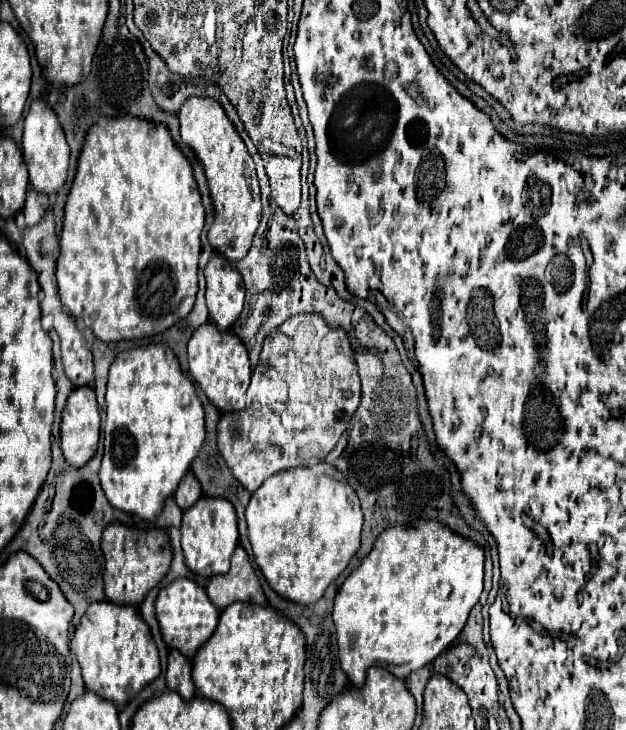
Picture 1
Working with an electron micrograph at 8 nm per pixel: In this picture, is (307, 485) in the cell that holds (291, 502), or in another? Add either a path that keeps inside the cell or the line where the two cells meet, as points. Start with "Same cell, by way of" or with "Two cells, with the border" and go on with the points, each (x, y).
Same cell, by way of (295, 497)

